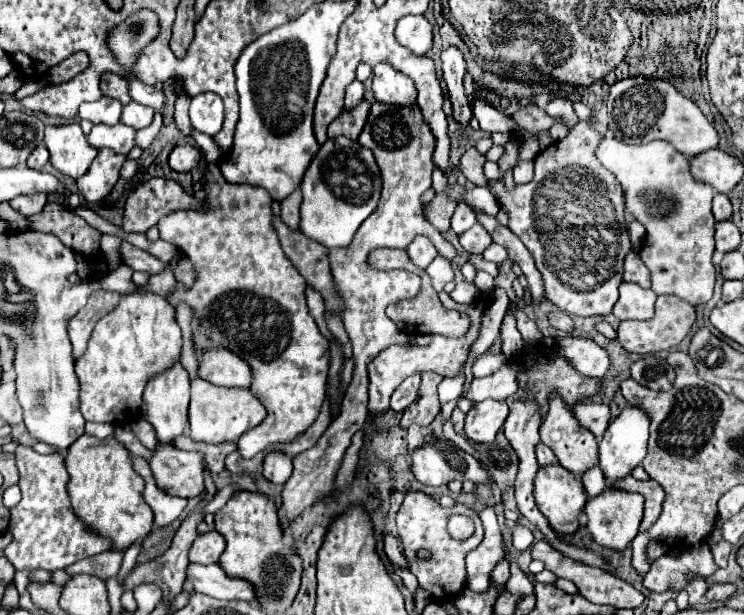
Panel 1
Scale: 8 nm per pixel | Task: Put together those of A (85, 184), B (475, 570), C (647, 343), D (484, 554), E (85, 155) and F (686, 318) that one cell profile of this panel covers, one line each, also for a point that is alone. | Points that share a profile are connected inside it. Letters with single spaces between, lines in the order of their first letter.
A
B D
C F
E

